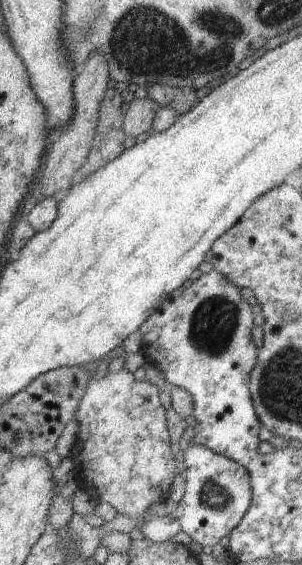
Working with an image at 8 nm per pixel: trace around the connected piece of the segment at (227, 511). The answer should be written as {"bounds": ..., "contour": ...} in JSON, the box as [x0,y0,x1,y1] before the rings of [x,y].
{"bounds":[172,445,251,545],"contour":[[[190,445],[184,453],[182,475],[186,479],[185,493],[172,515],[178,518],[181,530],[191,541],[216,545],[242,521],[251,502],[251,481],[248,471],[232,458],[218,455],[203,445]]]}

